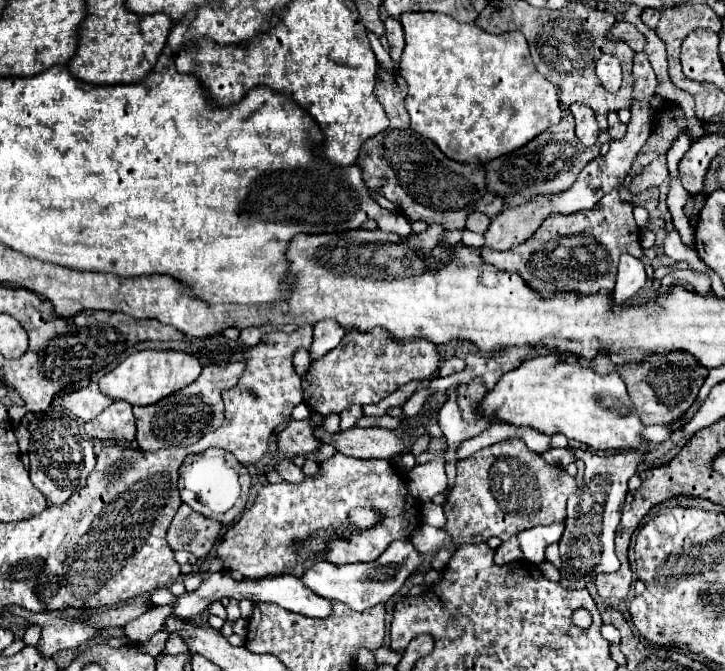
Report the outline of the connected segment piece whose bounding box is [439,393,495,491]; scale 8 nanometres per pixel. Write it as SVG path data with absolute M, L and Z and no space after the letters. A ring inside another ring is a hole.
M449 394L441 412L439 412L439 426L443 430L443 434L447 436L448 449L446 450L445 459L445 473L447 475L446 491L451 491L455 485L456 478L456 462L458 461L456 450L457 446L471 438L477 436L481 432L485 432L489 428L489 424L495 424L491 418L481 418L479 422L463 422L461 414L459 414L459 407L457 404L457 394Z

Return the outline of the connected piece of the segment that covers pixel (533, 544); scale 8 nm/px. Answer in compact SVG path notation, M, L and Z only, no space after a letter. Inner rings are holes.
M549 524L519 532L517 540L525 560L531 564L539 564L545 558L545 548L553 542L559 542L561 534L563 534L563 524Z

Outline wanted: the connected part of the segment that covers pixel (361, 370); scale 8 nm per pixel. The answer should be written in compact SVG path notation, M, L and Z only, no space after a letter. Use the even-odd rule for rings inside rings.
M371 330L371 332L349 332L343 336L337 348L333 348L329 354L321 356L319 360L313 360L309 366L309 372L303 378L303 402L317 414L341 414L351 404L377 404L403 384L411 380L427 380L435 374L439 368L439 352L433 342L425 342L425 338L409 340L409 342L397 342L395 338L389 338L385 330Z

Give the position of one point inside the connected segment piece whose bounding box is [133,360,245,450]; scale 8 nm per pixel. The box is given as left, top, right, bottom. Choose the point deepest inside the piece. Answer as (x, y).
(178, 421)

